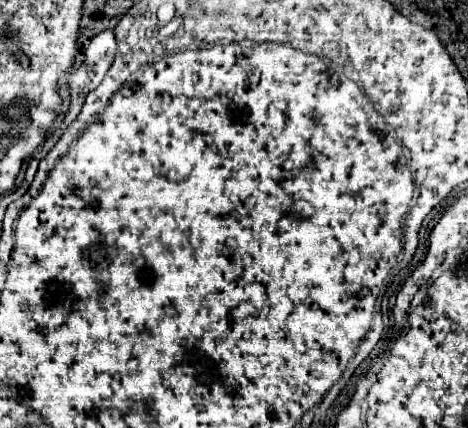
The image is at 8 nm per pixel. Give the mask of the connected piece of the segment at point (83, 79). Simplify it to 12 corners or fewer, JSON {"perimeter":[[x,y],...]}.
{"perimeter":[[113,30],[95,36],[71,74],[71,124],[117,54]]}

